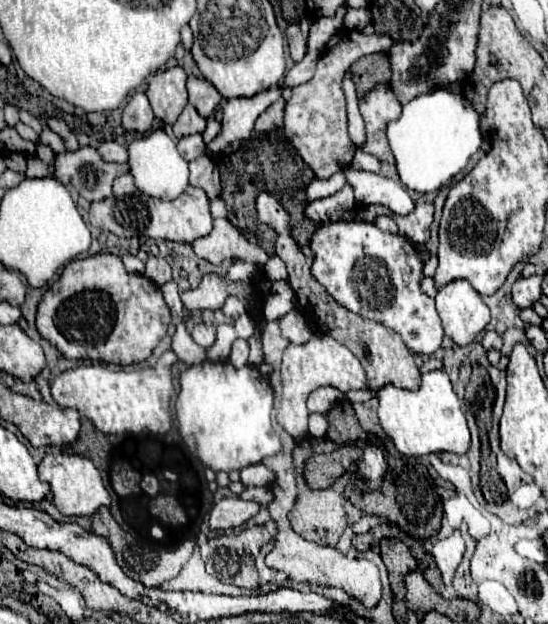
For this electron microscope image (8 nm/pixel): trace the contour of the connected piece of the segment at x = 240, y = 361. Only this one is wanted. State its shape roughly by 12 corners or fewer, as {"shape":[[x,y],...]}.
{"shape":[[235,340],[229,364],[243,368],[249,356],[247,340]]}

